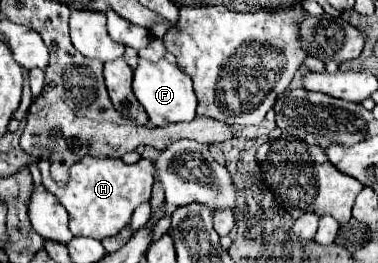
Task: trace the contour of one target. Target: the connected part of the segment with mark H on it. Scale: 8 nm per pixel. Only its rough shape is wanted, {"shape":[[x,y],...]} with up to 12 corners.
{"shape":[[141,157],[81,159],[69,183],[43,185],[69,213],[69,229],[115,237],[151,199],[155,167]]}

